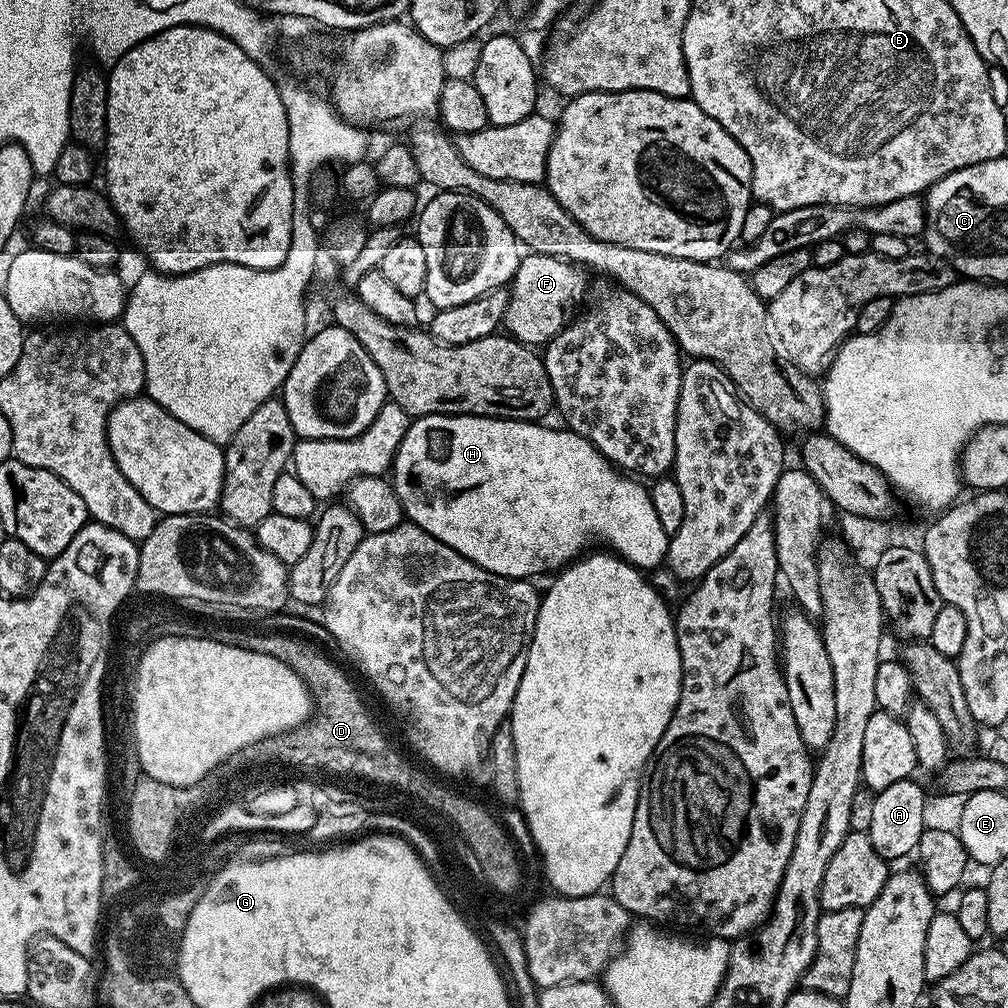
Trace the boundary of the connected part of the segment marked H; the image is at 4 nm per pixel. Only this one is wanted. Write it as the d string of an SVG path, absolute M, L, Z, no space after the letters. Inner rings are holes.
M497 416L415 417L408 425L390 469L390 483L396 491L396 500L402 506L405 517L422 530L426 530L426 534L438 538L438 542L446 542L446 546L458 550L458 554L462 554L470 562L482 566L487 572L508 576L512 580L536 578L539 572L555 573L557 570L563 570L587 549L584 548L587 544L592 544L595 540L601 540L604 543L601 545L607 546L621 560L633 564L635 568L651 570L661 567L668 555L670 538L666 530L662 530L662 522L658 522L658 514L654 511L654 502L650 502L648 488L640 485L639 479L625 474L615 464L611 464L589 440L582 438L578 433L565 430L563 427L543 428L544 426L543 423L531 420L499 420Z

